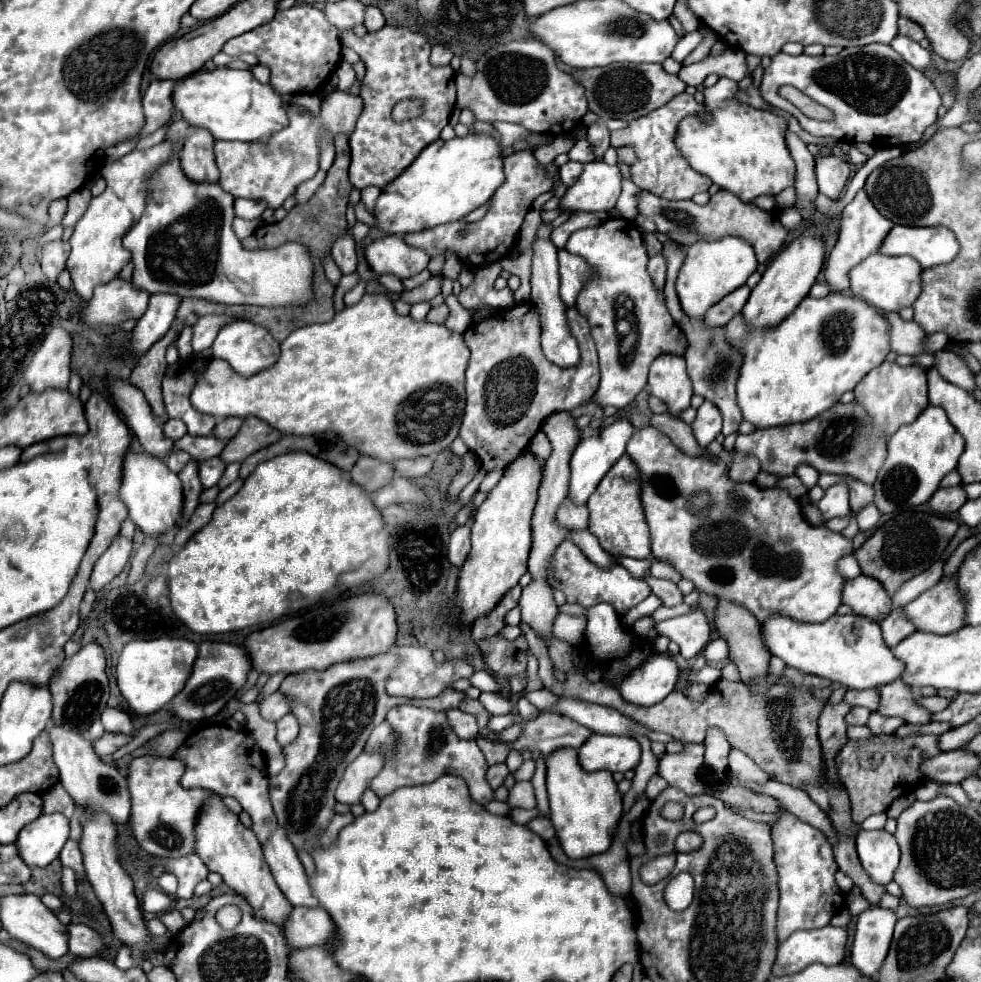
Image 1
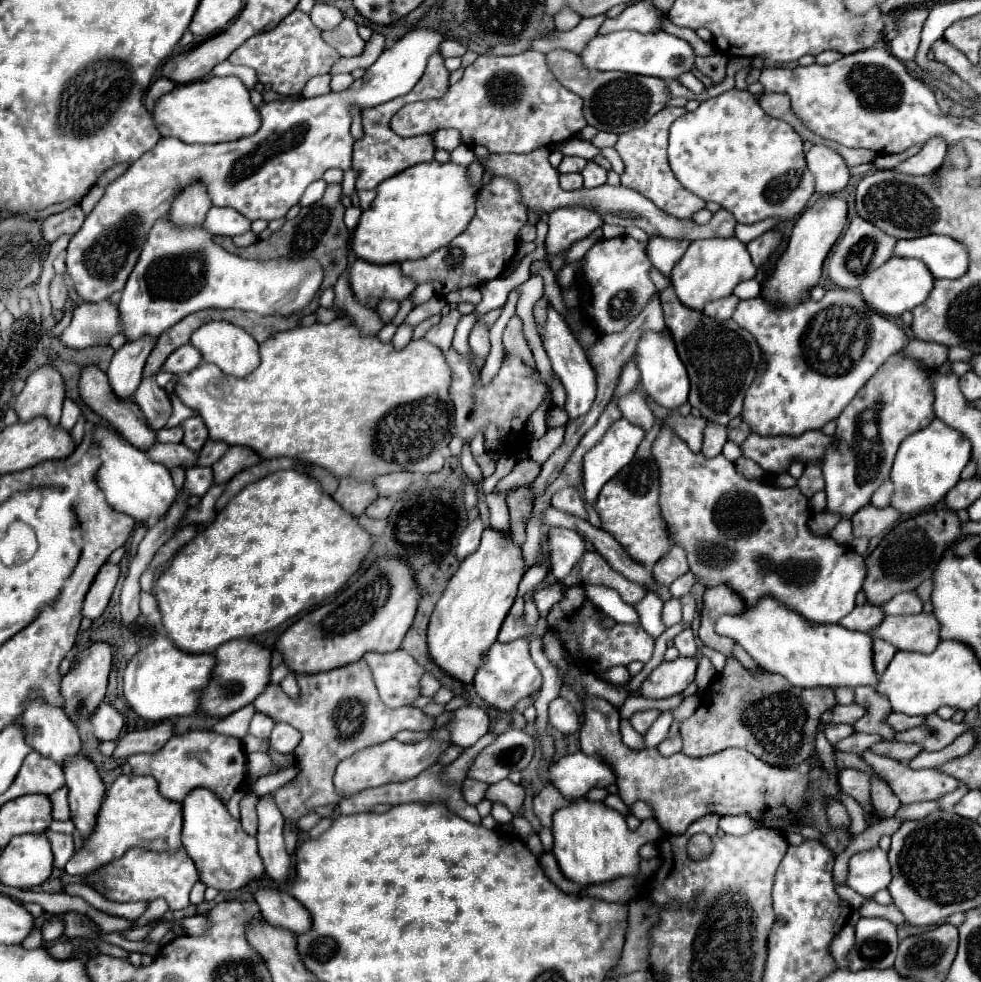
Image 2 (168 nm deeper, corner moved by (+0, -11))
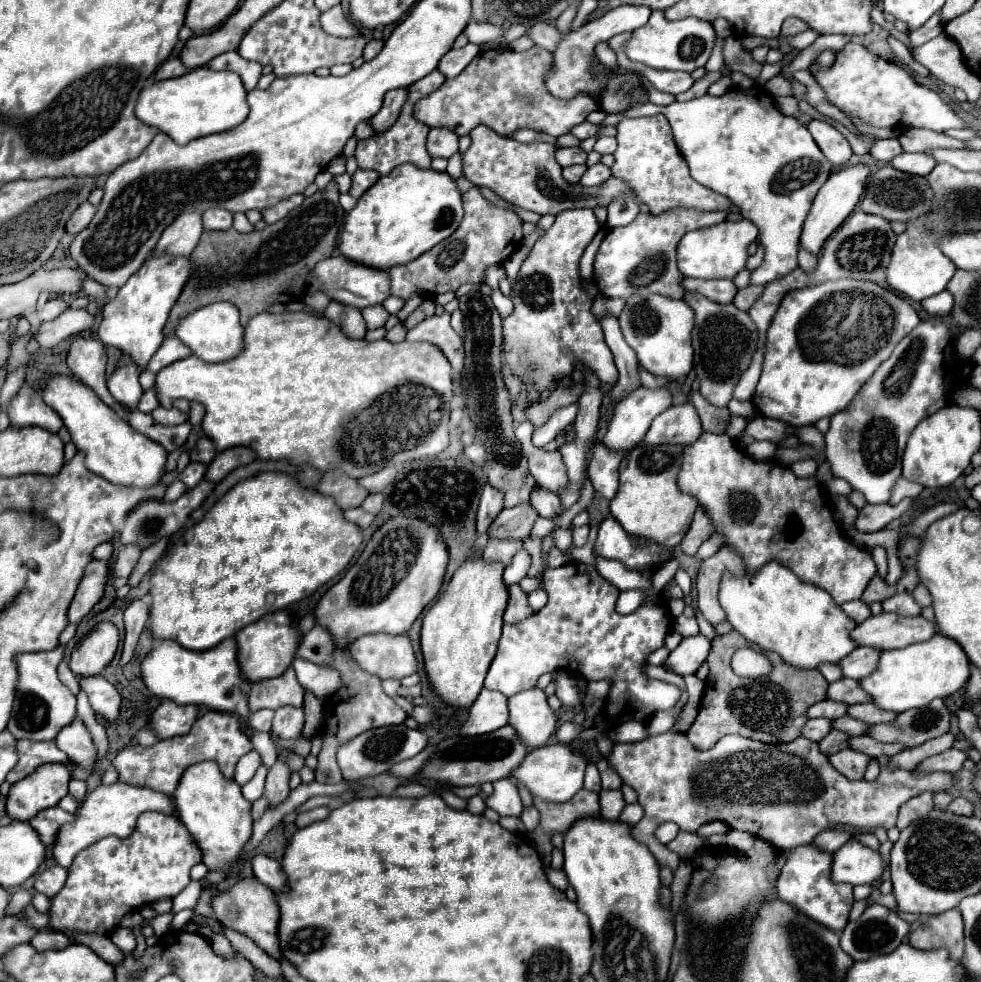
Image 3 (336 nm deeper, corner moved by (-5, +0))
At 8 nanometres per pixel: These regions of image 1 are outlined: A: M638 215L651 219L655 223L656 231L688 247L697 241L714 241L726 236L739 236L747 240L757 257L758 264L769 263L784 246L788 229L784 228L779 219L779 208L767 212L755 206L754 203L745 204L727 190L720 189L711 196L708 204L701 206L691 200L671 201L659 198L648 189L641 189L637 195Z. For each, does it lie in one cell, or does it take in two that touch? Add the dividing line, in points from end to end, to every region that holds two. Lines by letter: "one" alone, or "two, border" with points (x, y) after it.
A: one

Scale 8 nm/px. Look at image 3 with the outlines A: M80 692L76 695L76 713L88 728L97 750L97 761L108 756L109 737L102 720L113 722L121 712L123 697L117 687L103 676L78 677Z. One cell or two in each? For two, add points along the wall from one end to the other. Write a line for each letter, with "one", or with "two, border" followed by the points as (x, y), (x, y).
A: two, border (80, 691), (85, 694), (89, 705), (100, 717)

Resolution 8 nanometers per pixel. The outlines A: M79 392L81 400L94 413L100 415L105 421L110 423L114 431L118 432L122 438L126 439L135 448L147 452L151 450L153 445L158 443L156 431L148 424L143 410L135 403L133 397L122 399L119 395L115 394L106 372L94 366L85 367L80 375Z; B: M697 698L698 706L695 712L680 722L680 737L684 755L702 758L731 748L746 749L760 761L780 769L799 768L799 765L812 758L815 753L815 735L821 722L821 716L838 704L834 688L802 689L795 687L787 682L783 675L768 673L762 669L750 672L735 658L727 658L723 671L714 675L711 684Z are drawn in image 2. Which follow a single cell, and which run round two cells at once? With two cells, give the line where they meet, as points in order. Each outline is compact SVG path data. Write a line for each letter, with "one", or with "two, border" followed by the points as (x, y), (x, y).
A: one
B: one

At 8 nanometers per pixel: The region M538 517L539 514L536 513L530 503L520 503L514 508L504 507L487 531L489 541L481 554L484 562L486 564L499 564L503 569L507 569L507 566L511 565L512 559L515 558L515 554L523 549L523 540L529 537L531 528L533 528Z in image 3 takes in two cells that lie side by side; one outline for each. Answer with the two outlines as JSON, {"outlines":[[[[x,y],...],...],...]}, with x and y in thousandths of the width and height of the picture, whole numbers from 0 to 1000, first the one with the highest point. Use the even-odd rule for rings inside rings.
{"outlines":[[[[530,512],[524,517],[514,516],[496,541],[497,549],[533,551],[539,547],[549,523],[540,512]]],[[[498,549],[490,568],[495,574],[509,574],[513,579],[521,575],[522,569],[533,559],[533,551],[509,551]]]]}

